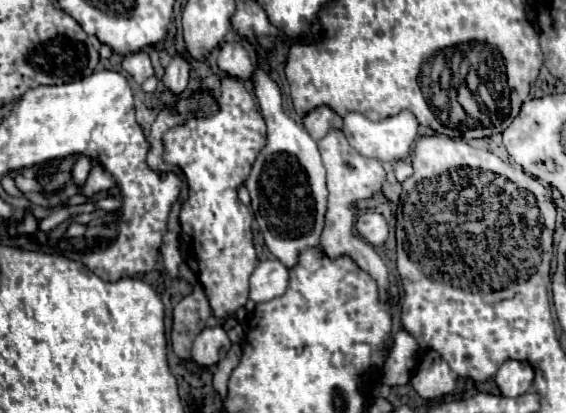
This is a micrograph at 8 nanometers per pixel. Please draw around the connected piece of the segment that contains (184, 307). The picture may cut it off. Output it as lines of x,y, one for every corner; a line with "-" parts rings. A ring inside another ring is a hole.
194,285
194,291
174,307
172,347
178,357
190,359
192,343
196,335
202,331
210,315
212,315
212,309
208,305
208,297
204,289
200,285

